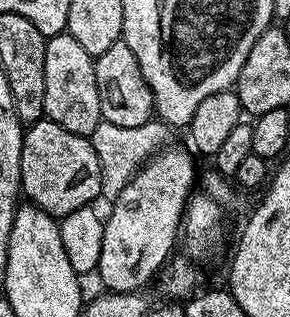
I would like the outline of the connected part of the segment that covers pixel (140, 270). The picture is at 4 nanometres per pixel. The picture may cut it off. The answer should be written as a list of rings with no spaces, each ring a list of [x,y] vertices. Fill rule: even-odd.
[[[164,148],[148,159],[111,203],[112,215],[103,219],[102,252],[96,270],[105,291],[113,294],[143,291],[143,286],[156,273],[157,277],[173,257],[176,233],[179,235],[182,230],[184,207],[194,190],[196,166],[191,153],[170,149]]]

